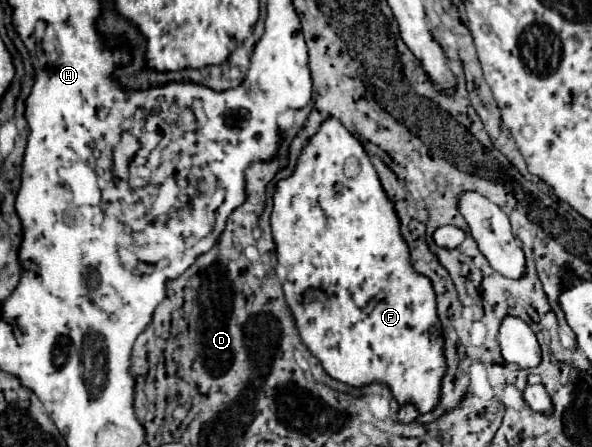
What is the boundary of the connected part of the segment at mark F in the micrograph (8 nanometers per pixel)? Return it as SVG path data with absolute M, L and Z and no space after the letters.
M329 116L321 122L315 136L301 148L293 174L275 184L271 230L277 262L289 270L283 282L287 308L295 318L303 344L321 362L325 372L353 388L381 382L389 386L399 406L413 404L419 414L433 412L439 404L441 384L447 374L435 290L429 278L411 266L399 216L367 152L337 118Z

